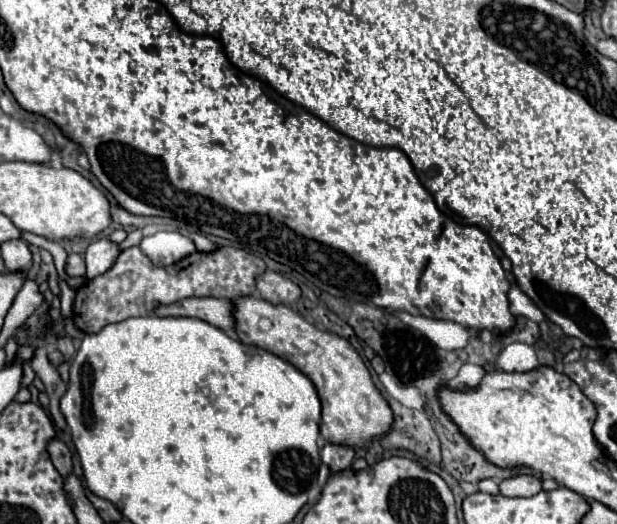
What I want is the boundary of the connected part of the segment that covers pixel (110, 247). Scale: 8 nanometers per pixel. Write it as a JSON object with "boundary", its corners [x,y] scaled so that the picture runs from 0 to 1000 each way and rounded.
{"boundary":[[[173,454],[147,462],[138,481],[138,508],[141,508],[144,534],[173,519],[183,508],[190,485],[193,485],[193,469]]]}

